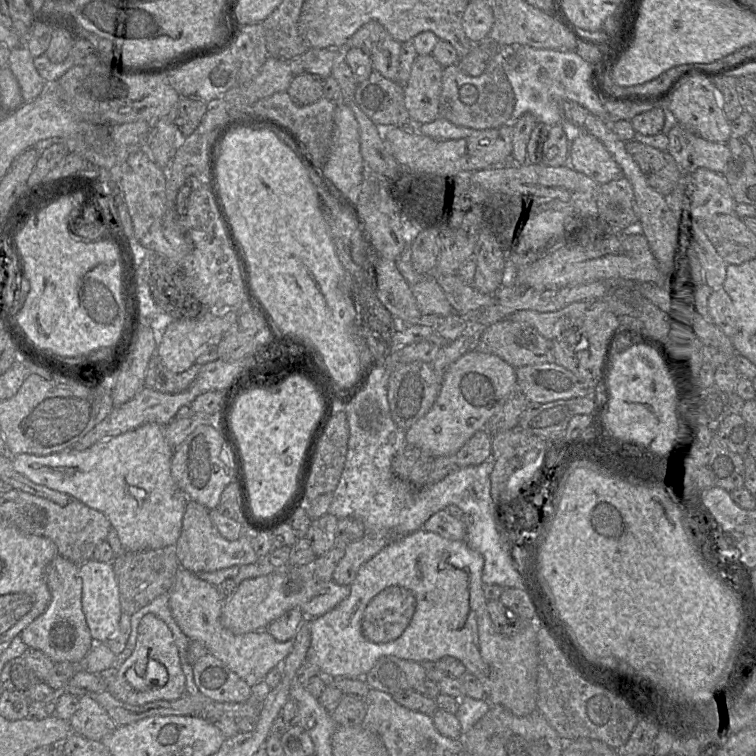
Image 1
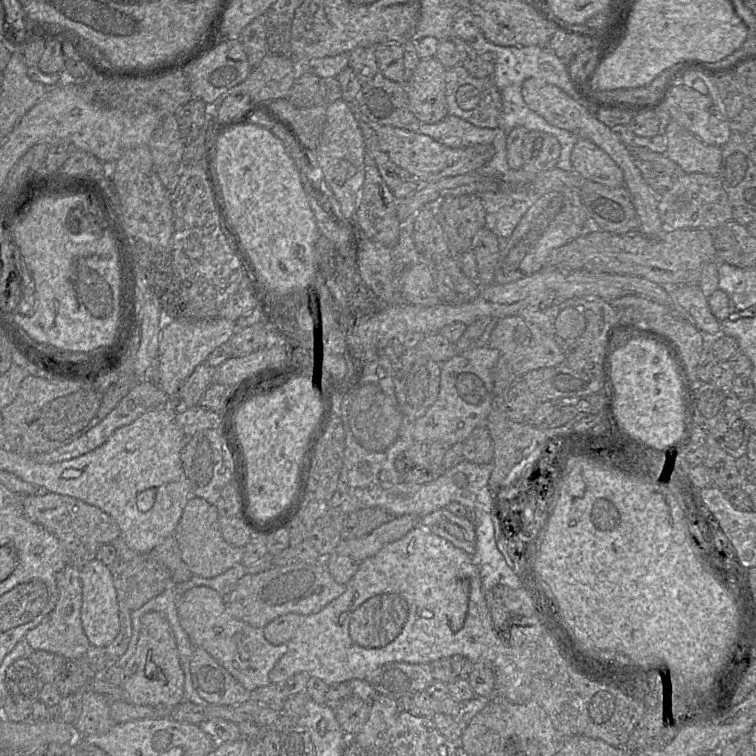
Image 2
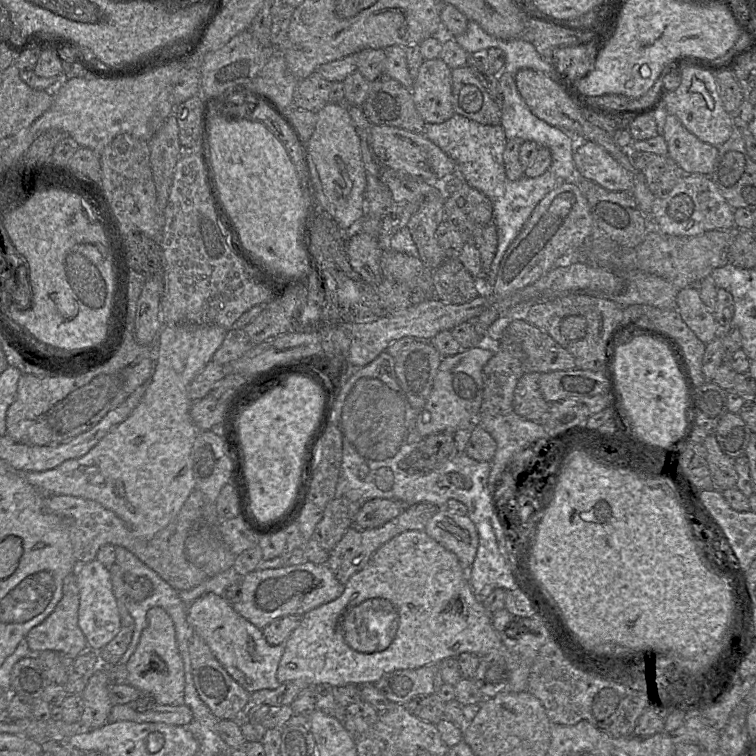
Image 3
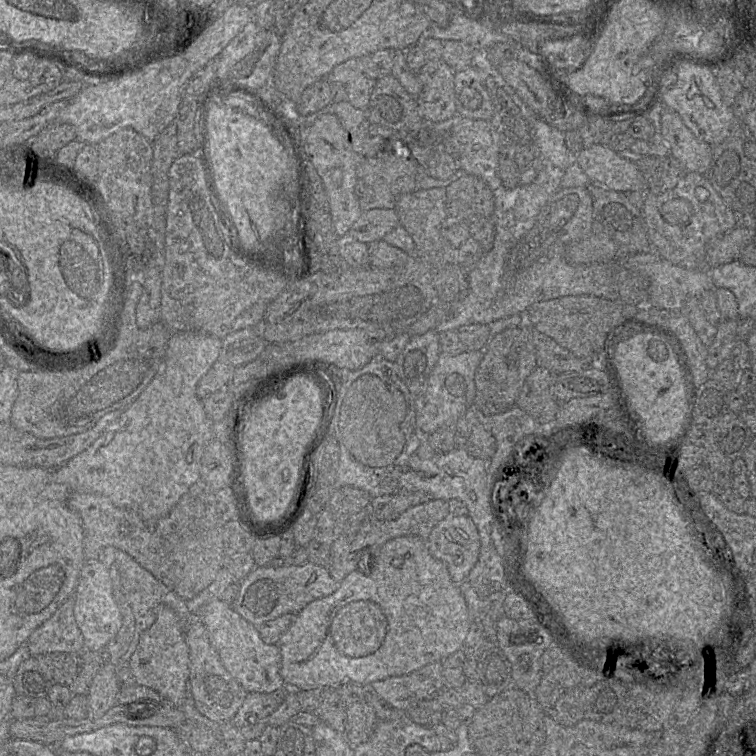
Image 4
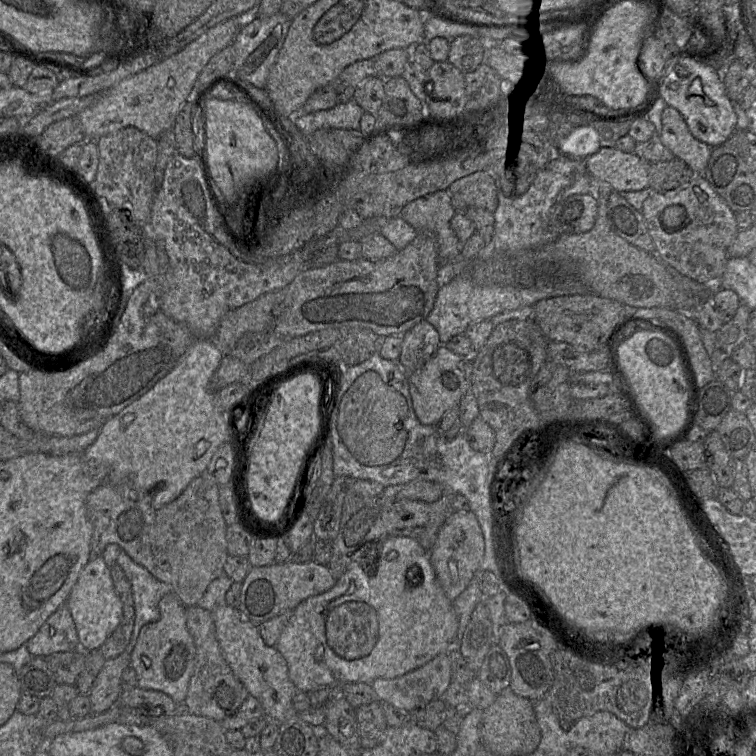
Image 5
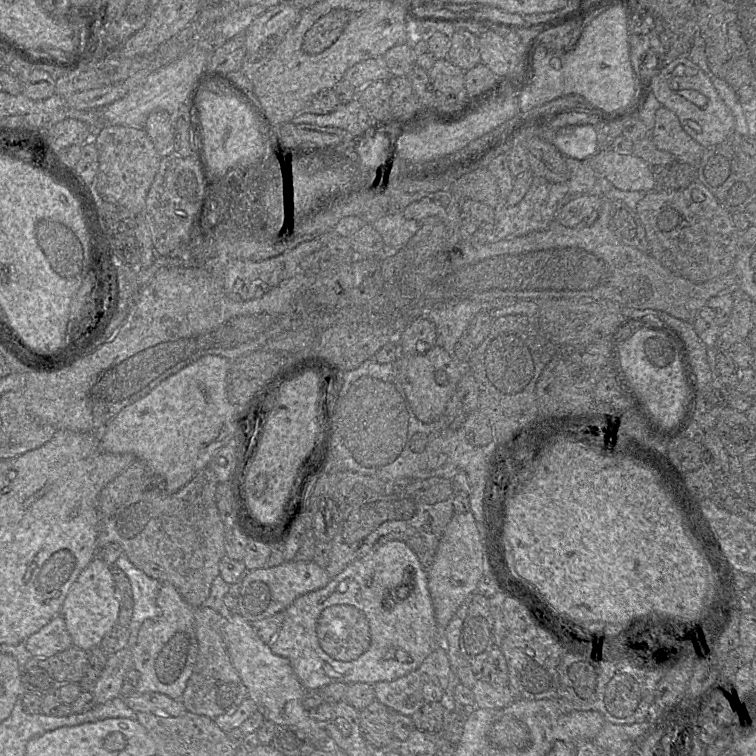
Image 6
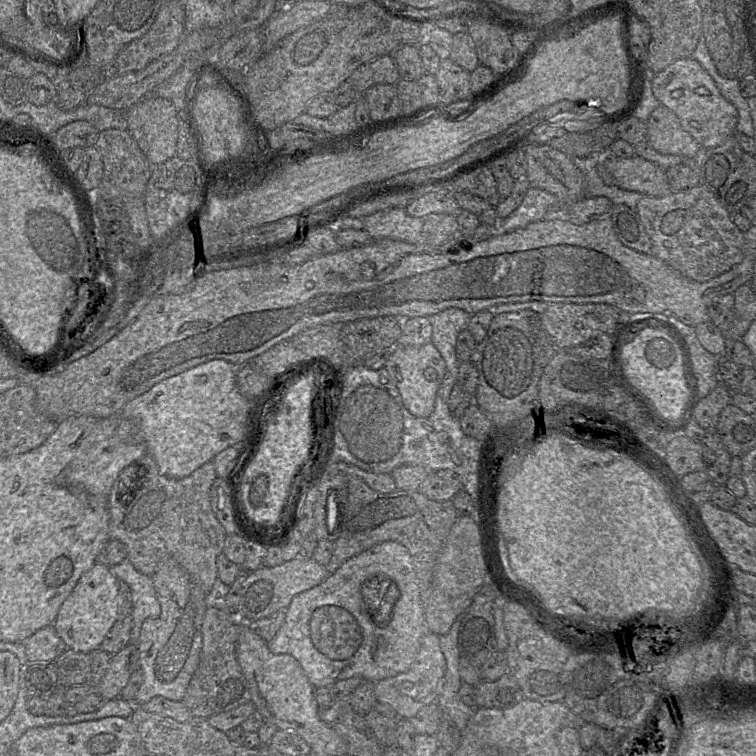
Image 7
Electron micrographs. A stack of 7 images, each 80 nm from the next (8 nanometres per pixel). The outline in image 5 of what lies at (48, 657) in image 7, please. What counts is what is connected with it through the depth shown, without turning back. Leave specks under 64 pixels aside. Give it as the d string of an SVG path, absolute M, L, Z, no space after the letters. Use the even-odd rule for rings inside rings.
M66 604L60 606L26 642L32 656L45 657L53 653L80 648L77 630Z

